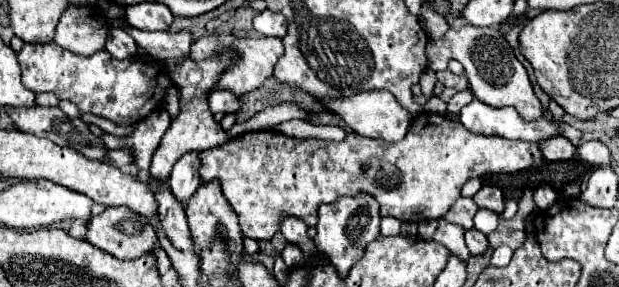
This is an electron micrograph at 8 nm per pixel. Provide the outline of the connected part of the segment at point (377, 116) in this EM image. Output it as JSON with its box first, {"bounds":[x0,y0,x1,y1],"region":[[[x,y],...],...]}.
{"bounds":[318,90,412,140],"region":[[[364,90],[350,98],[322,98],[318,100],[326,110],[334,112],[338,118],[346,122],[356,134],[368,138],[382,138],[382,140],[402,140],[404,132],[408,132],[408,124],[412,124],[412,114],[388,92],[388,90]]]}

